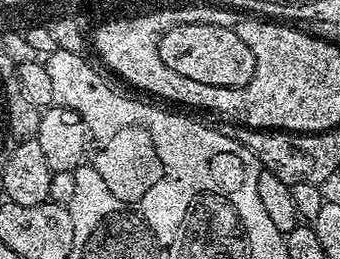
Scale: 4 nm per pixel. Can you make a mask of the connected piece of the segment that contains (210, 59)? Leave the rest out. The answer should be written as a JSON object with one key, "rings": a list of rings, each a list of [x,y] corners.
{"rings":[[[182,20],[162,33],[158,47],[160,60],[164,60],[172,72],[180,72],[180,76],[188,76],[188,80],[200,80],[200,84],[216,84],[220,88],[247,86],[256,68],[252,48],[248,48],[248,44],[244,44],[244,40],[240,40],[240,36],[229,25],[213,26],[210,22]]]}

